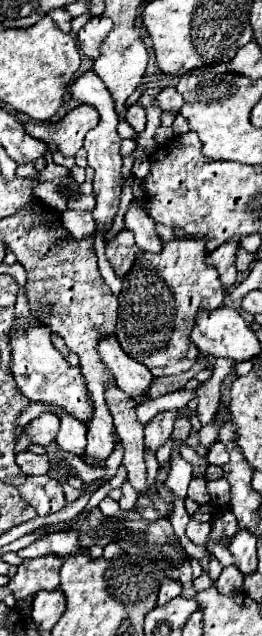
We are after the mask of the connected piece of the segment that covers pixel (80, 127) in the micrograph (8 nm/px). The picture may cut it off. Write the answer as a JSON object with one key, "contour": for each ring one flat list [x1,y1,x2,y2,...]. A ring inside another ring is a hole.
{"contour":[[82,104,70,110,60,122,26,124,26,132,42,142,56,144,64,156,74,156,82,148,82,140,90,128,98,124,96,108]]}

